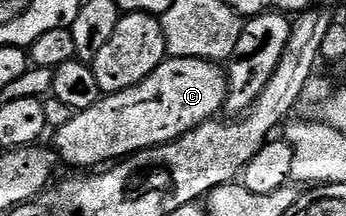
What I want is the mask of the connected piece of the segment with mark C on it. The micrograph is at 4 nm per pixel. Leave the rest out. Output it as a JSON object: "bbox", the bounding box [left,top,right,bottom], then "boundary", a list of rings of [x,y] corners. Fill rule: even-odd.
{"bbox":[53,56,227,171],"boundary":[[[168,56],[148,77],[141,79],[141,83],[125,91],[106,94],[97,103],[93,103],[93,107],[78,110],[69,119],[69,123],[65,123],[65,127],[54,130],[53,149],[62,164],[64,161],[65,164],[79,169],[75,171],[91,171],[108,163],[118,163],[134,157],[145,149],[168,145],[170,141],[192,133],[199,125],[218,118],[224,112],[226,103],[227,74],[216,62],[202,61],[196,57]]]}

